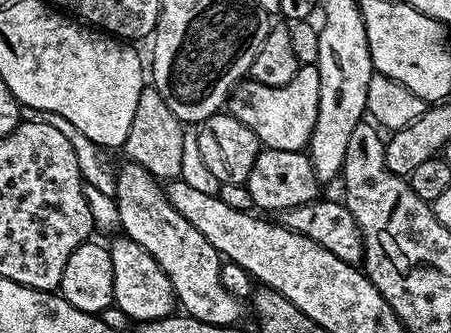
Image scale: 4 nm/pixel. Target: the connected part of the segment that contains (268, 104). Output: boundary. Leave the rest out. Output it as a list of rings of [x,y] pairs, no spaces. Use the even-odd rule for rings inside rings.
[[[298,66],[295,77],[282,87],[259,85],[252,81],[234,87],[227,104],[228,114],[235,116],[268,149],[305,151],[317,120],[319,73],[316,66]]]

